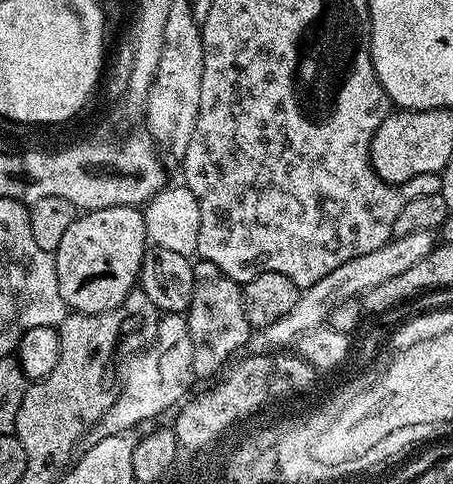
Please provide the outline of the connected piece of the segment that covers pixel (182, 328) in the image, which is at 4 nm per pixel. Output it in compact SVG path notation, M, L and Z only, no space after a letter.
M164 314L158 320L157 331L152 334L150 341L153 342L146 347L142 357L133 357L126 365L124 362L115 403L89 430L87 437L90 442L136 430L136 425L167 412L173 404L176 406L185 397L183 395L188 391L189 384L194 384L191 331L188 320L182 314Z

